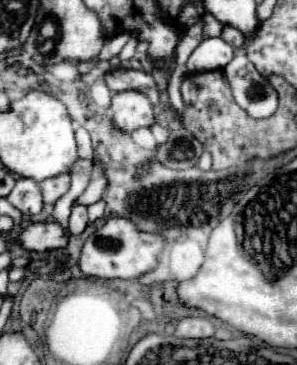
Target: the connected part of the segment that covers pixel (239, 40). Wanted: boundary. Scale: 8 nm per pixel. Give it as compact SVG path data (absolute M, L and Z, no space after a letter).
M225 26L225 28L223 28L221 38L223 38L227 44L231 44L235 50L241 50L243 44L245 44L245 36L243 36L243 32L239 32L237 28L231 28L231 26Z

